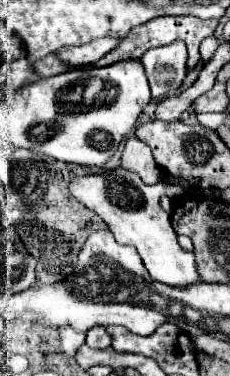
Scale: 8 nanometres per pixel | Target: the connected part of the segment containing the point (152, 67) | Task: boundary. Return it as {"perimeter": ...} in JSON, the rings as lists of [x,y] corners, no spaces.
{"perimeter":[[[173,41],[169,45],[149,49],[143,53],[141,63],[145,67],[153,99],[161,99],[169,91],[181,87],[187,75],[187,47],[183,41]]]}

